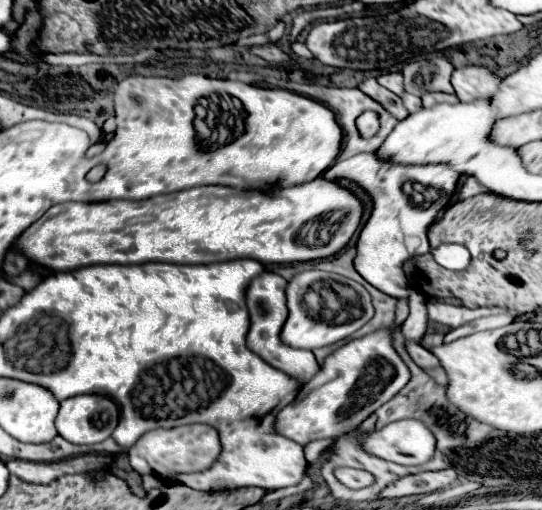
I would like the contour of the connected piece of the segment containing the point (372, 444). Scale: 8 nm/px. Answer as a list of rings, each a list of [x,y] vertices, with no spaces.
[[[415,419],[392,422],[372,433],[364,433],[360,443],[366,453],[398,465],[426,463],[436,449],[436,439],[430,429]]]

